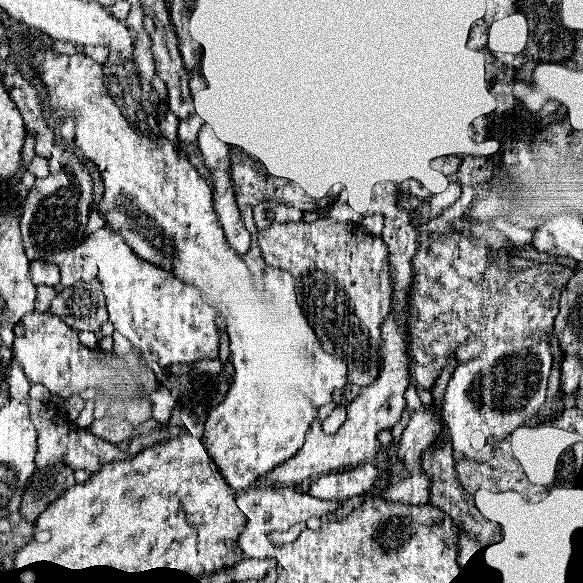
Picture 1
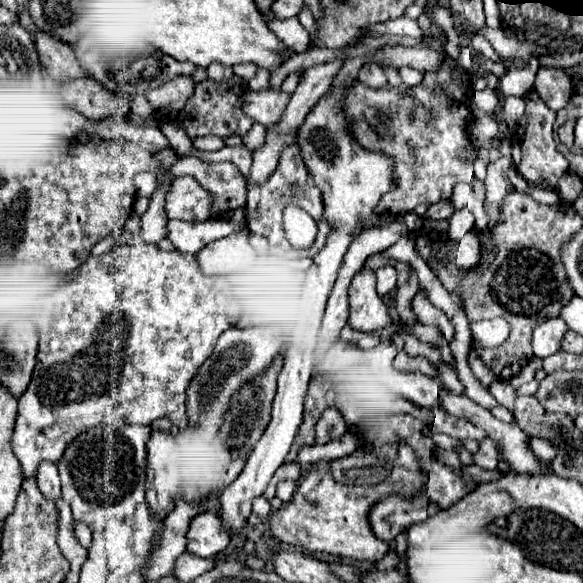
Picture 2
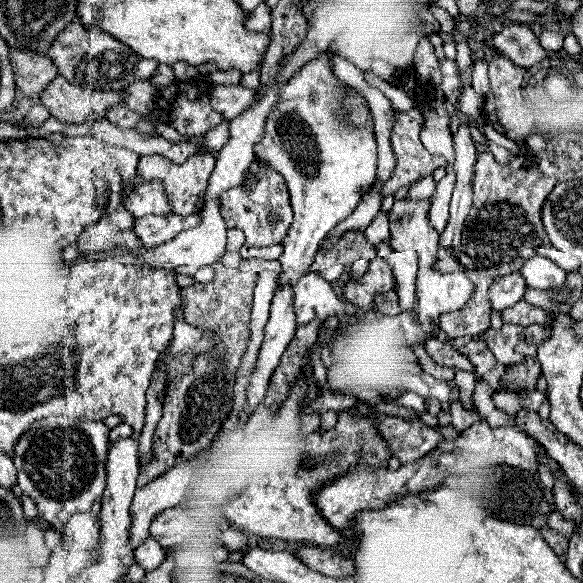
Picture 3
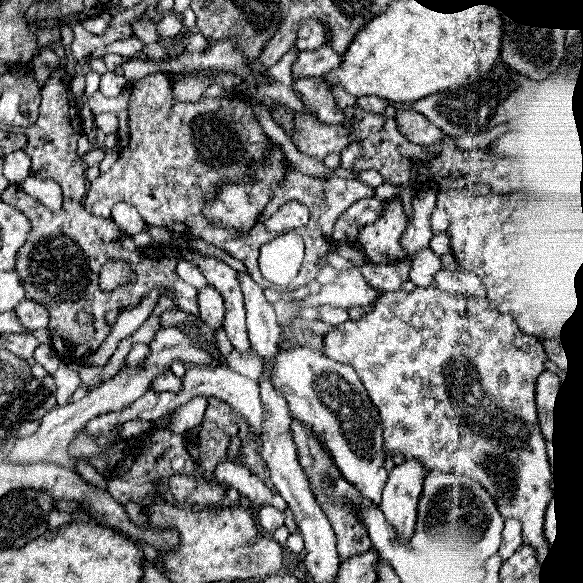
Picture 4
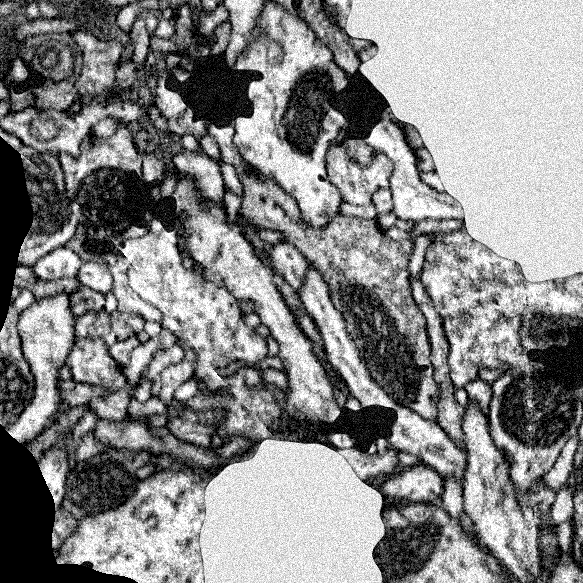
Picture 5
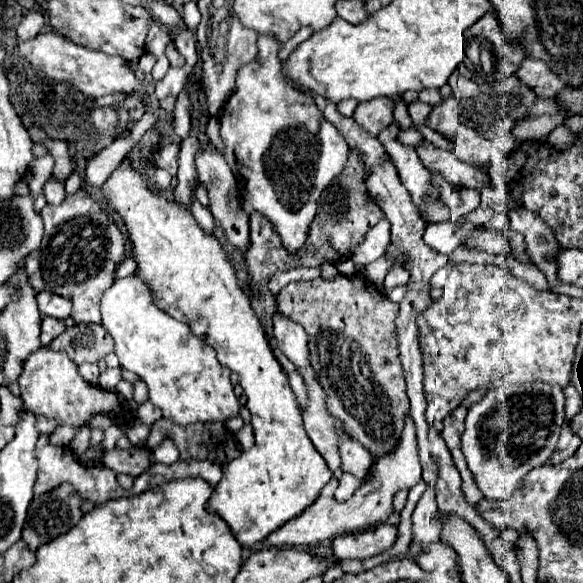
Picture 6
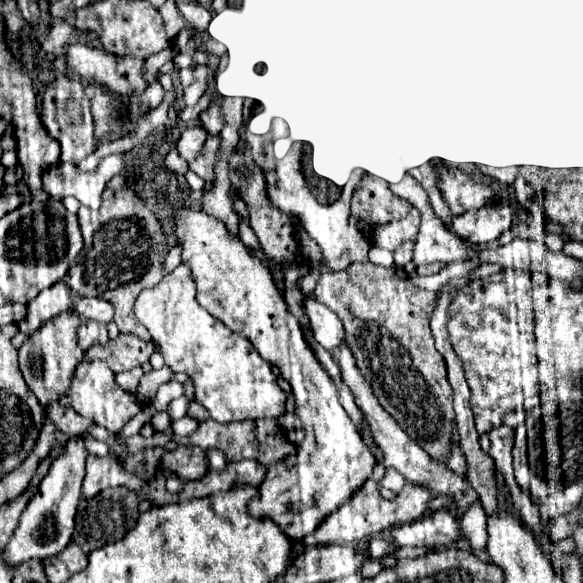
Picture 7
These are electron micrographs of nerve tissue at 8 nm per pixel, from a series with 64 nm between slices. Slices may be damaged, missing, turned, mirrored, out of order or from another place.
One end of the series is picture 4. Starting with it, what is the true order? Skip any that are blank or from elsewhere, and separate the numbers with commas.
4, 2, 3, 5, 7, 6, 1

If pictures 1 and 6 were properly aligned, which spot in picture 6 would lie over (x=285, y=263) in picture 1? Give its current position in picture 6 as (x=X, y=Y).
(x=304, y=322)

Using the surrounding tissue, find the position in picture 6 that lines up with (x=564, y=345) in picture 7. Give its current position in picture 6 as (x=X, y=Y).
(x=521, y=333)

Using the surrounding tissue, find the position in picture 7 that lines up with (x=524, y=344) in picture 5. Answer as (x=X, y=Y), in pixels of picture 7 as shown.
(x=545, y=390)

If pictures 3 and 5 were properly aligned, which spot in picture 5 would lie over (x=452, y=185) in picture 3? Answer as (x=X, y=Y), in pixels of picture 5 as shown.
(x=158, y=152)

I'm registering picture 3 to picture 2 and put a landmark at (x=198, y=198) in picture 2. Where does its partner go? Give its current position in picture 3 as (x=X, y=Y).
(x=170, y=192)

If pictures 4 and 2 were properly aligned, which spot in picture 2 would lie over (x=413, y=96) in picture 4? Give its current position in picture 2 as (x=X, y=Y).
(x=184, y=56)

